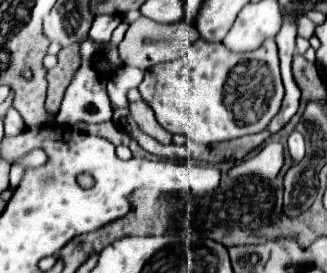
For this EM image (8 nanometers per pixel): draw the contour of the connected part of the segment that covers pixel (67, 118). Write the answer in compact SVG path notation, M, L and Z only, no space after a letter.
M90 38L80 45L82 68L66 88L60 112L56 116L58 124L62 126L74 126L78 122L100 124L112 118L112 104L106 92L106 84L100 80L100 76L96 76L96 70L89 67L95 48L96 44Z

